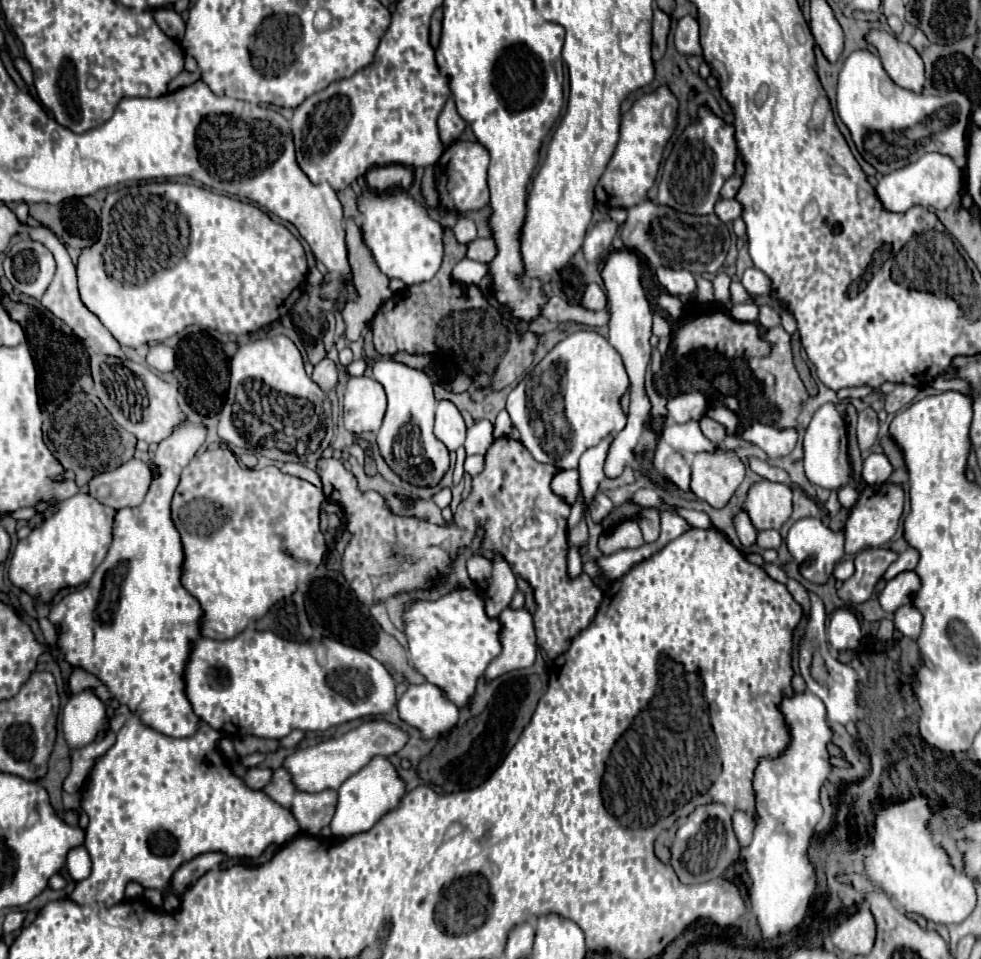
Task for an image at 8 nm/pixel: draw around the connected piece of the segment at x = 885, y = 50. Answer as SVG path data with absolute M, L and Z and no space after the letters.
M872 30L866 38L876 46L884 70L898 86L916 94L924 90L924 62L910 44L880 30Z

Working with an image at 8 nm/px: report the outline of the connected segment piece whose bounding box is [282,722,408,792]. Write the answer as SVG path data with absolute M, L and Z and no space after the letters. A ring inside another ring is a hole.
M366 722L340 738L330 738L326 742L298 748L290 756L284 758L282 768L286 768L292 776L292 784L300 792L322 792L328 788L340 788L340 784L364 768L374 756L390 756L402 750L408 734L388 722Z

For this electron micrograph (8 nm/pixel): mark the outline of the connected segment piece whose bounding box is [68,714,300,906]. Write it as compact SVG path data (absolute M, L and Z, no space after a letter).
M132 714L126 724L120 728L118 732L118 740L116 744L102 756L98 758L94 770L88 774L88 784L84 790L84 798L82 798L82 808L86 810L86 814L90 816L90 824L86 828L86 850L90 854L92 860L92 874L90 878L82 880L76 884L74 892L68 896L70 900L78 902L78 904L94 904L94 906L114 906L118 902L122 902L124 898L124 886L128 882L138 882L144 888L156 888L156 890L164 890L172 878L172 874L176 872L178 866L182 866L184 862L206 854L206 852L220 852L226 858L258 858L270 844L286 844L290 842L294 836L300 834L298 822L294 822L294 818L290 818L290 814L286 814L286 810L282 810L282 806L274 806L274 802L270 802L270 798L266 798L266 794L262 794L260 790L246 790L246 786L242 786L242 780L238 776L234 776L230 772L230 768L226 766L220 750L218 750L218 740L220 740L220 732L216 732L214 728L210 728L206 722L200 722L200 730L190 736L190 738L170 738L164 736L148 726L144 726L142 722L138 722L138 716Z

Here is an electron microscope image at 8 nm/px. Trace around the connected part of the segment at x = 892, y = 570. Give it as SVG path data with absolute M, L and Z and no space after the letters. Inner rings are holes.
M910 546L906 552L902 552L902 554L898 556L896 562L892 562L892 564L888 566L888 570L884 572L884 578L890 580L890 578L894 578L894 574L898 574L898 572L902 572L902 570L914 570L916 564L918 564L918 556L920 556L918 550Z

